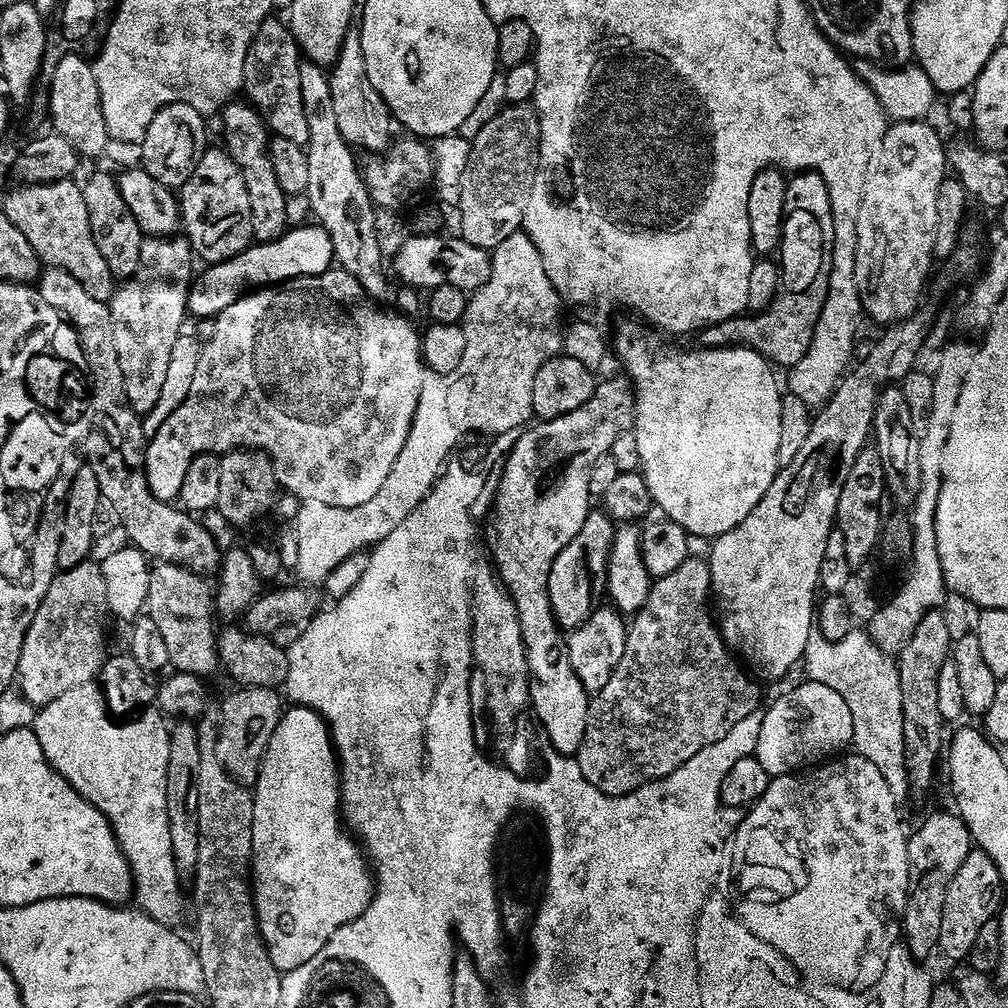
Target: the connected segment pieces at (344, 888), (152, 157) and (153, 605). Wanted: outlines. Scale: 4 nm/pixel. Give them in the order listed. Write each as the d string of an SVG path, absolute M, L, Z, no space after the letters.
M299 706L285 711L264 753L260 774L254 781L254 795L251 881L256 917L270 962L279 972L287 974L306 966L306 962L320 960L322 946L326 946L342 926L357 920L372 905L377 893L376 882L361 845L346 831L342 819L340 765L332 734L318 713Z
M185 103L171 104L164 107L154 118L146 138L140 145L142 151L141 167L152 178L173 190L184 187L193 176L199 164L201 154L207 149L208 132L205 115Z
M160 564L159 566L152 568L152 577L150 578L150 594L148 595L148 602L146 605L146 615L150 617L158 625L158 631L164 635L166 646L170 650L170 665L177 672L189 672L195 676L203 676L205 678L211 678L216 671L221 671L222 665L220 663L220 649L218 647L218 627L212 621L214 617L214 592L210 587L208 589L209 581L205 577L199 576L191 572L189 568L180 568L177 564Z

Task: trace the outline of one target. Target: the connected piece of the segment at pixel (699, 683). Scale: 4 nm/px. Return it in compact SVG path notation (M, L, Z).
M690 558L686 562L682 562L682 566L678 566L678 570L674 570L674 574L653 583L652 593L646 606L641 612L636 613L631 621L626 654L622 658L614 678L610 678L610 686L606 686L606 690L595 693L594 699L591 701L586 738L578 753L579 775L589 780L593 788L602 790L603 796L628 796L632 792L638 791L642 786L653 784L655 780L666 779L670 774L674 774L674 770L686 766L686 762L690 762L690 758L694 758L694 754L712 748L714 742L722 742L722 738L726 738L726 734L730 734L730 730L734 730L734 726L738 726L738 722L743 722L745 718L750 718L750 714L761 711L759 686L740 669L741 661L725 644L721 629L714 623L714 616L712 620L713 600L711 563L707 559Z

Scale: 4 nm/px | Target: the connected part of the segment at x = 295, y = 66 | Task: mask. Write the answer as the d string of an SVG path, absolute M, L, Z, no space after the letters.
M275 18L264 21L263 26L258 30L254 42L248 51L246 58L246 70L244 71L243 91L248 92L247 99L259 115L263 116L265 124L276 136L286 138L290 142L304 146L308 143L310 126L306 126L306 106L302 106L302 78L300 77L300 66L302 53L300 45L292 37L291 27Z

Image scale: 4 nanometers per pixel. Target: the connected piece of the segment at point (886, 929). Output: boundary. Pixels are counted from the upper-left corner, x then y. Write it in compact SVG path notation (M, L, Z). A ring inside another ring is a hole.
M858 754L848 755L799 774L775 777L766 794L762 794L758 803L747 809L752 820L748 820L748 824L742 824L744 832L740 832L740 860L744 860L744 916L752 920L752 928L760 932L761 936L768 936L768 940L772 940L774 944L780 944L780 948L784 948L788 956L796 956L796 960L800 960L800 964L804 964L804 969L810 974L838 987L856 988L867 987L870 978L881 976L880 967L884 967L884 956L888 956L892 950L890 945L893 936L902 935L897 921L904 918L901 909L908 905L910 832L909 829L904 829L904 820L900 817L901 801L896 800L894 794L890 794L890 786L886 786L886 778L882 778L878 766Z

